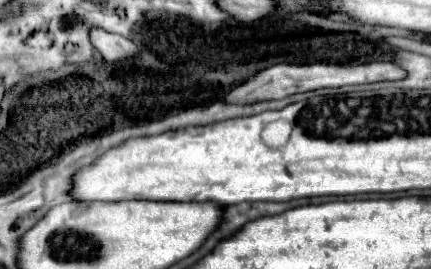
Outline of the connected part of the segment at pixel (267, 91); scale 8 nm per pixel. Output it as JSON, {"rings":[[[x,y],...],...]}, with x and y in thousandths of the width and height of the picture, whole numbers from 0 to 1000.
{"rings":[[[729,230],[729,238],[640,238],[631,253],[617,253],[613,268],[594,275],[585,297],[566,305],[566,320],[548,327],[529,372],[534,379],[599,379],[599,372],[636,372],[636,364],[664,364],[687,342],[715,342],[733,327],[780,327],[780,320],[807,320],[807,312],[863,312],[863,305],[910,305],[933,297],[942,268],[910,238],[910,230],[854,230],[831,245],[803,245],[803,238],[761,238],[761,230]]]}

